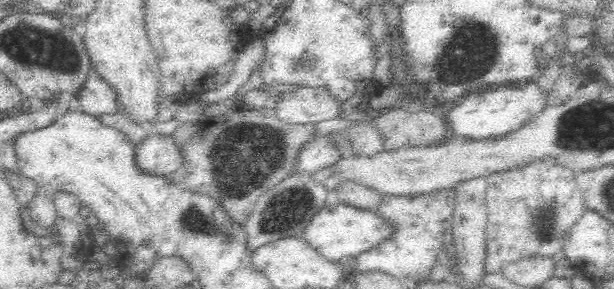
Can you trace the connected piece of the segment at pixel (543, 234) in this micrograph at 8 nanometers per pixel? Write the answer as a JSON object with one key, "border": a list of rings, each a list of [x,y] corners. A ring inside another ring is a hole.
{"border":[[[532,163],[522,171],[504,171],[492,175],[490,179],[486,191],[486,203],[490,211],[485,233],[487,273],[498,272],[504,263],[520,257],[540,255],[554,258],[554,251],[562,251],[566,235],[586,211],[572,171],[554,167],[550,163]],[[490,179],[494,185],[490,185]]]}

